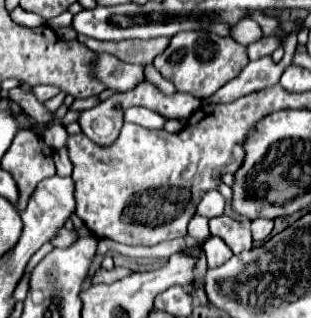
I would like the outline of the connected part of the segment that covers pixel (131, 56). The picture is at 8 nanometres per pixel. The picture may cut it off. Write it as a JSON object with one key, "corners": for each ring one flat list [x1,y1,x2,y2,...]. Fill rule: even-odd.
{"corners":[[83,34,77,36,79,42,83,42,89,50,93,52,109,52,113,56,117,56,123,62,129,64,141,64,147,66,153,62,155,56,159,56,167,44,171,40,167,40,167,36,163,38,155,38,155,40,121,40,121,42,101,42,95,38,87,38]]}

